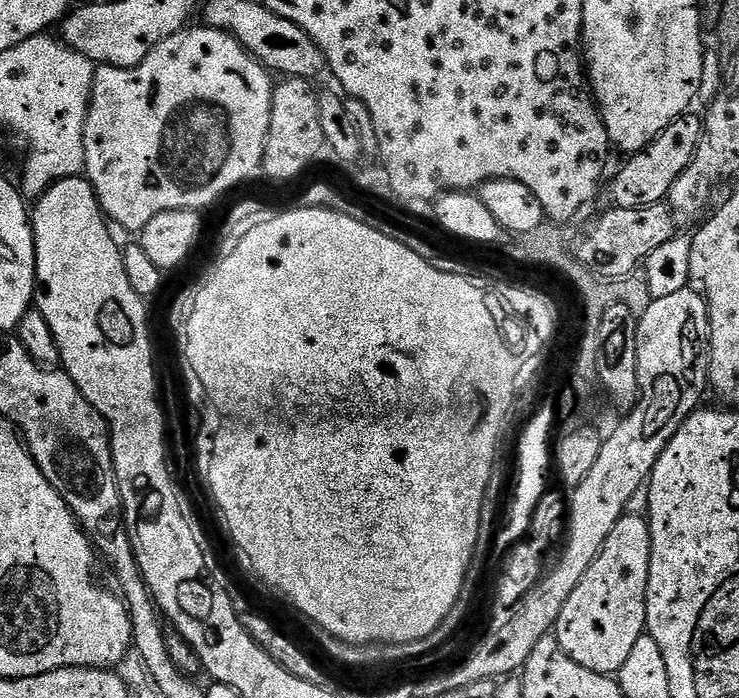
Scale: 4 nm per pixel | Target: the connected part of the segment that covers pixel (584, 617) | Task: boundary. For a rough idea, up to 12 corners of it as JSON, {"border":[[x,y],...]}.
{"border":[[624,515],[554,635],[578,666],[619,673],[645,635],[652,539]]}

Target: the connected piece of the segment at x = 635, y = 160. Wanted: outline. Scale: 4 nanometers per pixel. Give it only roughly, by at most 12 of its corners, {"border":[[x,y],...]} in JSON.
{"border":[[699,115],[666,126],[612,180],[612,204],[667,201],[704,129]]}

